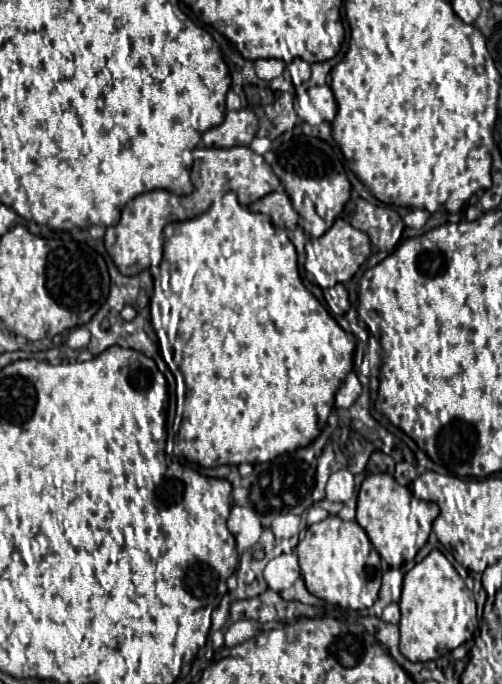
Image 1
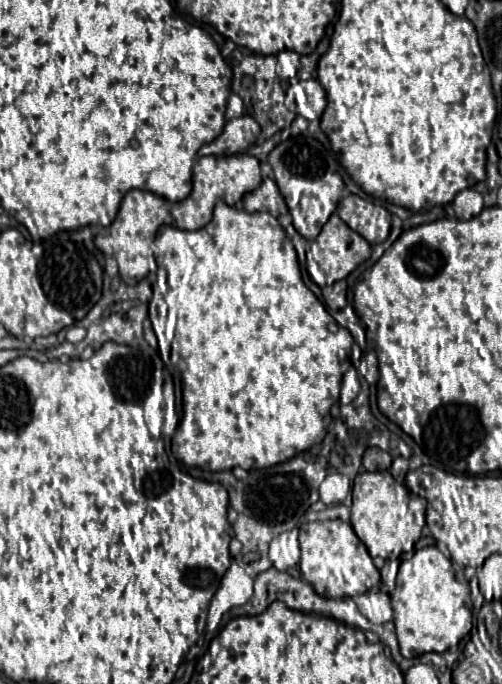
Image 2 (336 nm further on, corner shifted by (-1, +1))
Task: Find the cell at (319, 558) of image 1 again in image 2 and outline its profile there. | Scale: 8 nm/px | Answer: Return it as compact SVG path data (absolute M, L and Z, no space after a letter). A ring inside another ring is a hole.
M332 519L332 521L312 521L300 527L300 573L320 597L326 599L342 599L356 597L380 583L380 571L374 567L372 557L366 545L356 537L350 523Z

